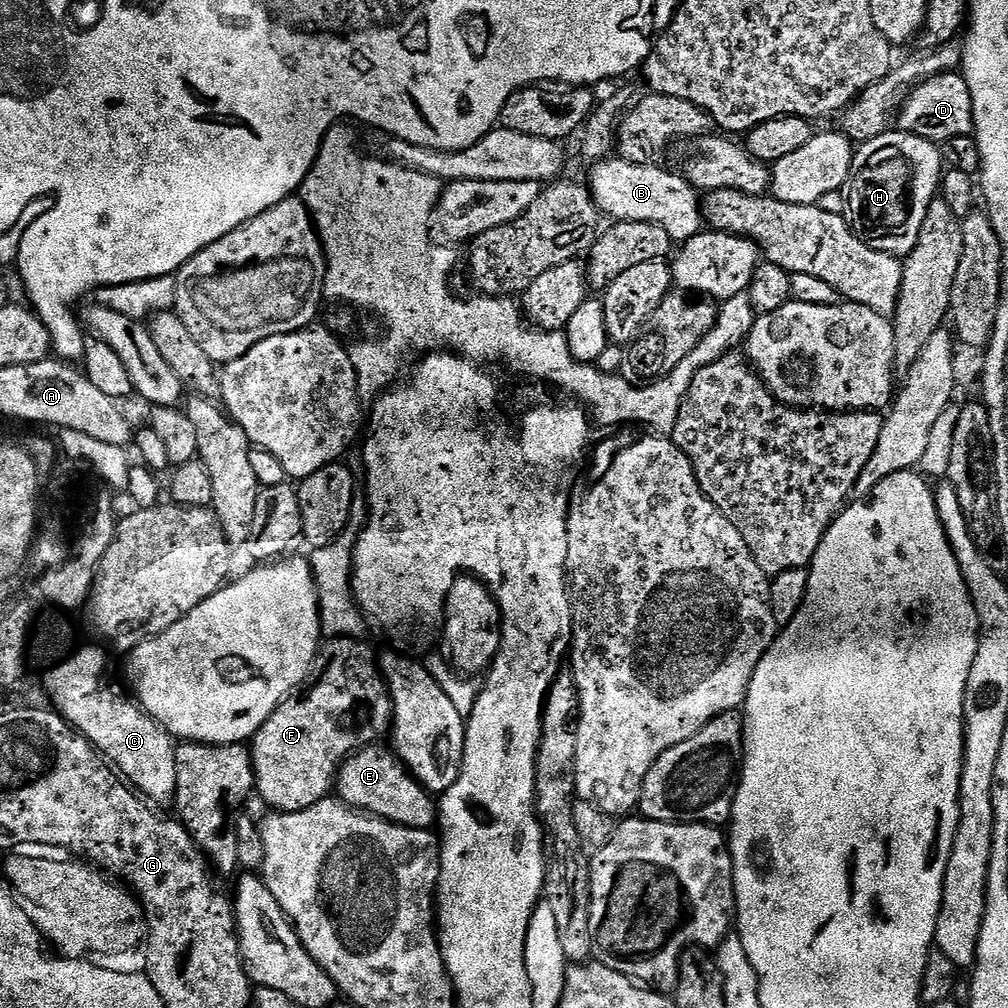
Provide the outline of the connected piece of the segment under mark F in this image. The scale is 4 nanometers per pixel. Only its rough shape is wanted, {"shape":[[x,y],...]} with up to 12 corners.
{"shape":[[368,642],[321,647],[311,683],[250,741],[273,813],[333,791],[383,741],[392,694]]}

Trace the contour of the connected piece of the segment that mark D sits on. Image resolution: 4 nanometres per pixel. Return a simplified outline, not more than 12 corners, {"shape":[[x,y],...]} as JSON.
{"shape":[[956,70],[918,84],[898,128],[937,146],[973,135],[970,86]]}

